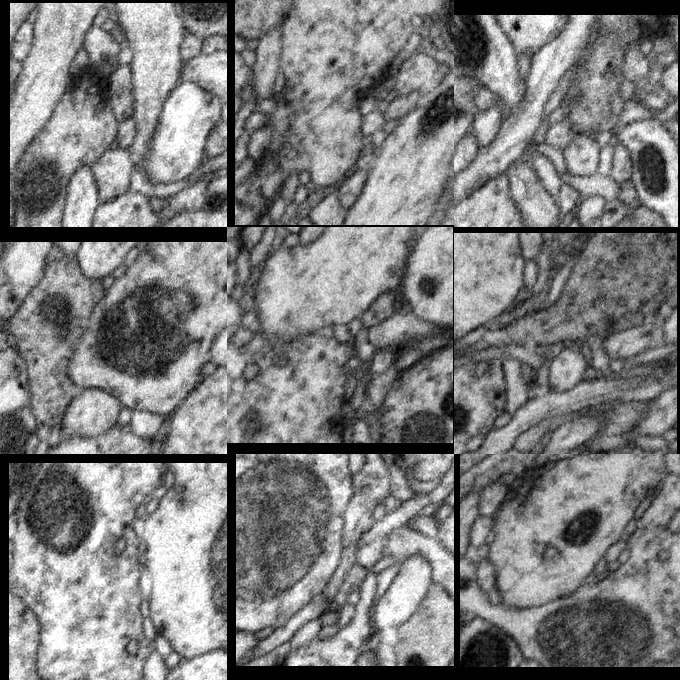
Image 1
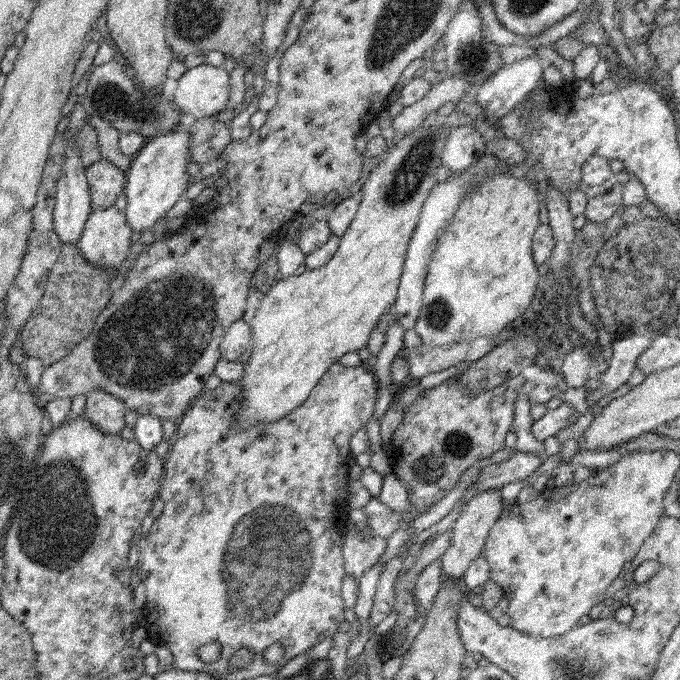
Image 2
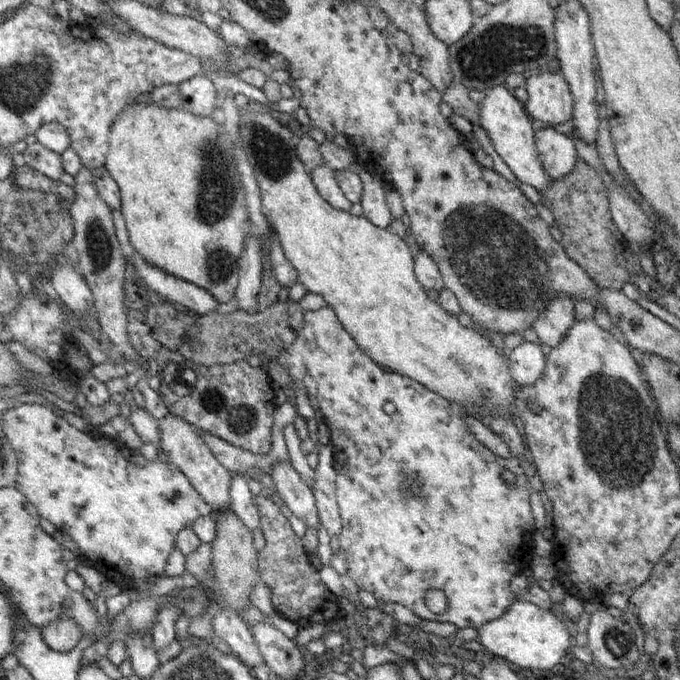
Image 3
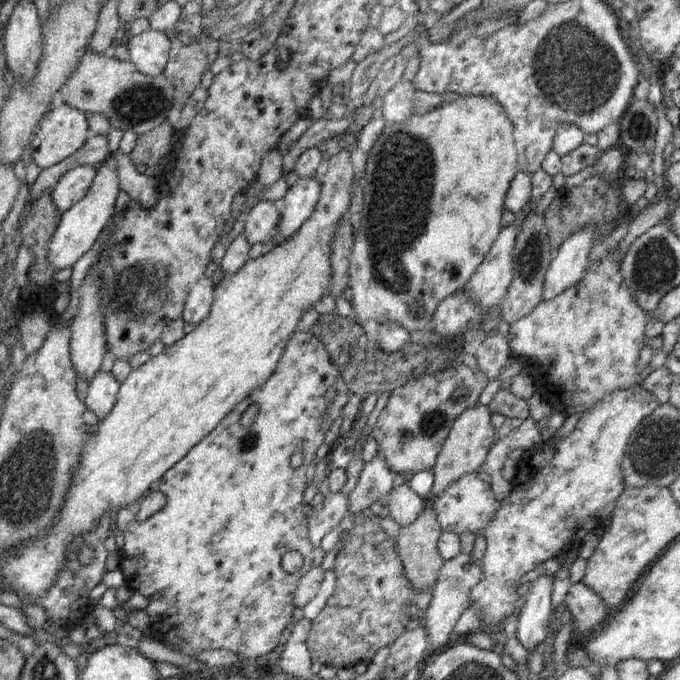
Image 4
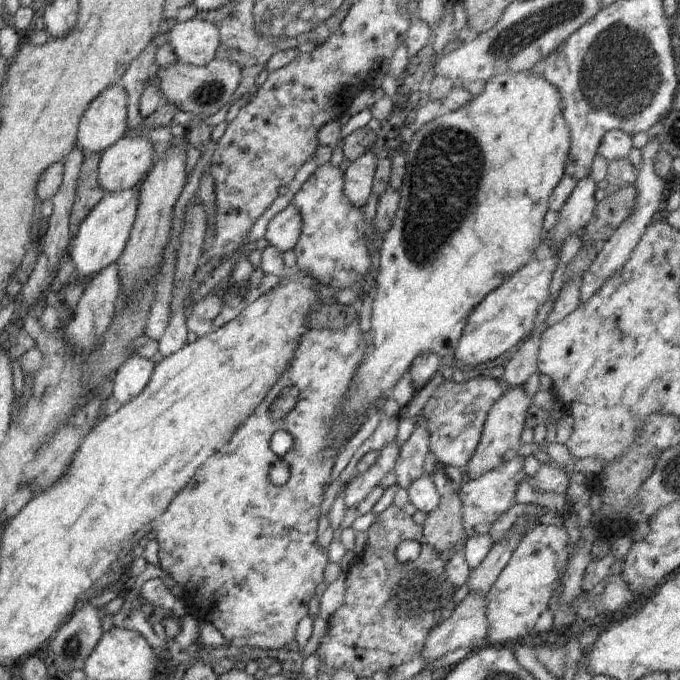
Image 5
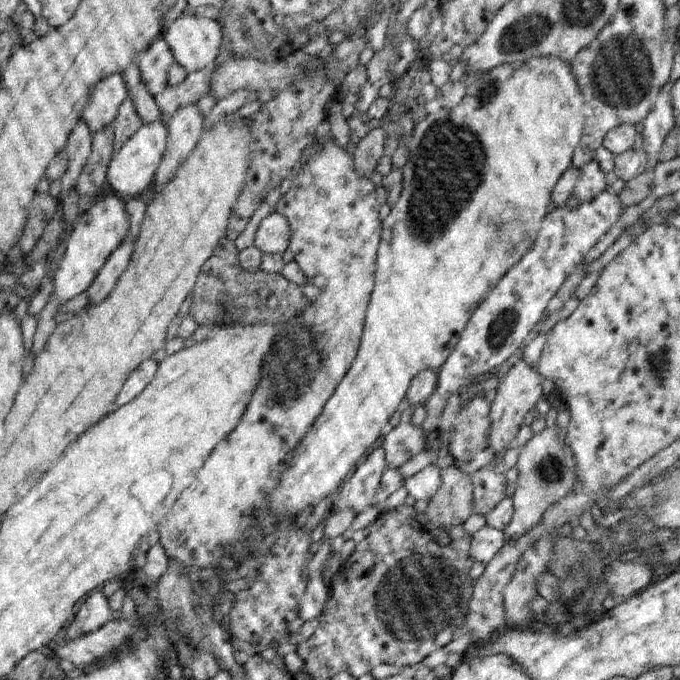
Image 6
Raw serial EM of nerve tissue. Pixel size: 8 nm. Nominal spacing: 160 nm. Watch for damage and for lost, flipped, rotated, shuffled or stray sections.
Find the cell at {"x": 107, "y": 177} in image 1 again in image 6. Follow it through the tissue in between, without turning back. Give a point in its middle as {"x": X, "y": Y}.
{"x": 106, "y": 97}

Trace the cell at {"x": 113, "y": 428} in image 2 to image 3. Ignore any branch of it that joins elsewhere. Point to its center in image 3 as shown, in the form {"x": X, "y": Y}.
{"x": 556, "y": 321}

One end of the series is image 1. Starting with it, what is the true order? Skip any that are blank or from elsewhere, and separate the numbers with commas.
1, 2, 3, 4, 5, 6

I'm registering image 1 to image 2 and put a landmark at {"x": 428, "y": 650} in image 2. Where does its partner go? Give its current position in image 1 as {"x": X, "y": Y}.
{"x": 431, "y": 611}

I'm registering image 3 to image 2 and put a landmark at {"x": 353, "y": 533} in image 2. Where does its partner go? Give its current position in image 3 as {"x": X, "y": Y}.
{"x": 323, "y": 480}

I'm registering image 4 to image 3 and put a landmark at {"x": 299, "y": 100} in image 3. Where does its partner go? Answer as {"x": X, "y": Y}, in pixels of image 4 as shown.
{"x": 310, "y": 126}

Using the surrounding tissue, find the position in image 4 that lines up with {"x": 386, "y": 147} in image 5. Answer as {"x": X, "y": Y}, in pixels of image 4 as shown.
{"x": 344, "y": 145}

